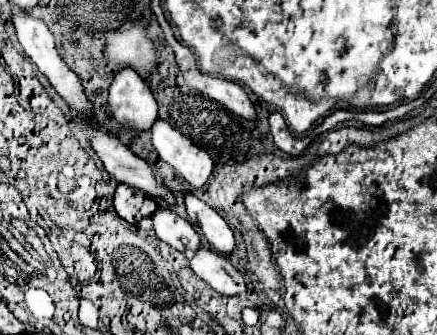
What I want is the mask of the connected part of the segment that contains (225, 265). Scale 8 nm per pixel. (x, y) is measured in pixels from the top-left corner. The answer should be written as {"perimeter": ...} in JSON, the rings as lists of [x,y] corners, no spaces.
{"perimeter":[[[200,246],[190,256],[190,268],[196,276],[200,276],[206,284],[224,296],[238,296],[246,292],[244,276],[216,250]]]}

